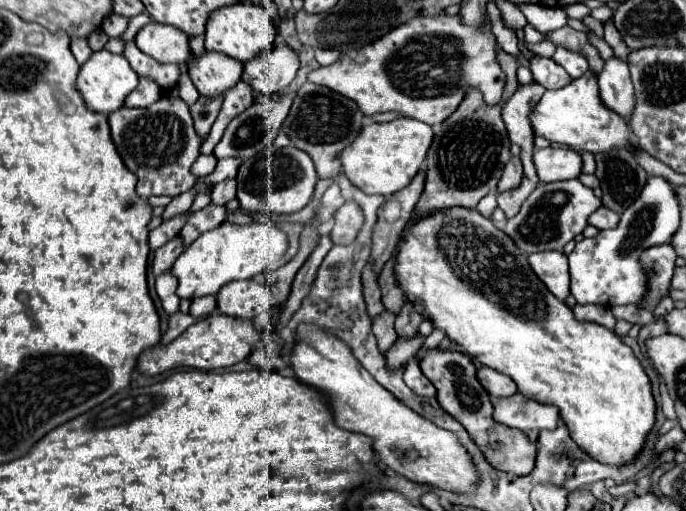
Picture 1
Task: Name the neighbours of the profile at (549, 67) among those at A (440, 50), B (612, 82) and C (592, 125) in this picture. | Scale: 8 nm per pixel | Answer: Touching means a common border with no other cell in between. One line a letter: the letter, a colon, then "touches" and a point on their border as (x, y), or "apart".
A: apart
B: apart
C: touches (560, 87)

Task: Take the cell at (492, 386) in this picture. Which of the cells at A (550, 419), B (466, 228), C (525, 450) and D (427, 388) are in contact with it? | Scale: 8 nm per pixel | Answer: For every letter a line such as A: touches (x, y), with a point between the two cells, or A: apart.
A: touches (504, 396)
B: touches (504, 374)
C: touches (482, 385)
D: apart

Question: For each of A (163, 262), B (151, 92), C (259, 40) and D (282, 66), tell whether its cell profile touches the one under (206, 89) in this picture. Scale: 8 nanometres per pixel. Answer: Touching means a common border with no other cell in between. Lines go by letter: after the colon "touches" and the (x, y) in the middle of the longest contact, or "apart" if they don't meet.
A: apart
B: apart
C: touches (225, 54)
D: touches (242, 71)

